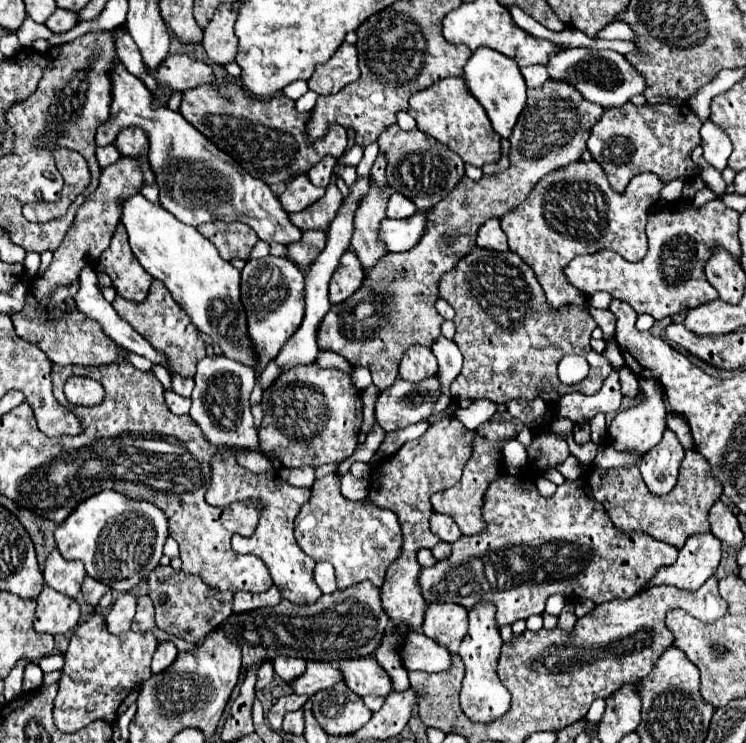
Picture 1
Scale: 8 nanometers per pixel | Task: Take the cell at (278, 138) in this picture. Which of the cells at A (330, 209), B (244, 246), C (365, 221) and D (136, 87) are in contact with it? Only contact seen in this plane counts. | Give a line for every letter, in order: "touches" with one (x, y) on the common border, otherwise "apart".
A: apart
B: apart
C: apart
D: touches (224, 151)

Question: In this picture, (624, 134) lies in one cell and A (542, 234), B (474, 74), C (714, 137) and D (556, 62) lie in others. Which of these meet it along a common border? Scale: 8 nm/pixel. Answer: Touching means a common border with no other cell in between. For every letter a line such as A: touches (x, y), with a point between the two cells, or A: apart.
A: touches (631, 178)
B: apart
C: touches (699, 133)
D: touches (617, 105)

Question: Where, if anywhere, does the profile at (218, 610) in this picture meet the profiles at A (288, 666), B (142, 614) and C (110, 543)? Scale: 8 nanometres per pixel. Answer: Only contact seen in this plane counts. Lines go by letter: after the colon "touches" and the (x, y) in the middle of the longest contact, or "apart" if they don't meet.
A: apart
B: touches (162, 629)
C: touches (152, 571)

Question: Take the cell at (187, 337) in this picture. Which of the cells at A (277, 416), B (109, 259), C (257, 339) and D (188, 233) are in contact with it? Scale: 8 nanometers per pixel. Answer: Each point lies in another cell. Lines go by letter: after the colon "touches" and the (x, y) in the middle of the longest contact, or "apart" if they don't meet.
A: apart
B: touches (136, 301)
C: apart
D: touches (178, 304)

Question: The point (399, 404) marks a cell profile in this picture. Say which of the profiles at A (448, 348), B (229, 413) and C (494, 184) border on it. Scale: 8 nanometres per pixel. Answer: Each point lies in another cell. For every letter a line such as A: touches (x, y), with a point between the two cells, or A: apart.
A: touches (437, 394)
B: apart
C: touches (390, 385)

